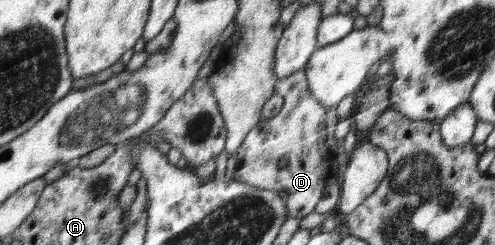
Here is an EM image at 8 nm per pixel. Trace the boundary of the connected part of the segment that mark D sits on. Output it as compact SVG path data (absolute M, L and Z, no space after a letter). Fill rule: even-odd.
M306 70L277 79L275 93L282 95L284 99L282 111L276 117L261 119L246 134L236 151L237 167L233 177L260 189L275 190L286 202L291 217L303 218L314 211L330 177L332 155L326 149L326 133L320 133L326 129L326 109L312 97ZM282 158L288 159L284 168L278 166L278 161Z

